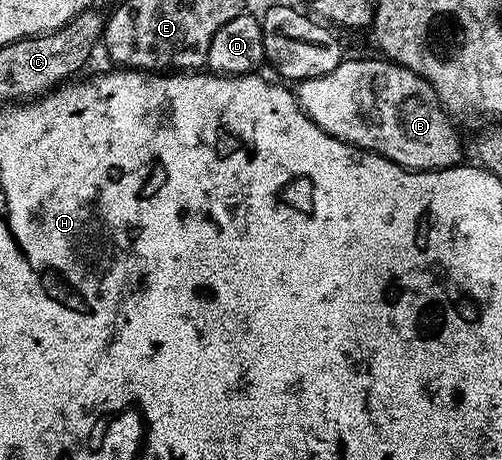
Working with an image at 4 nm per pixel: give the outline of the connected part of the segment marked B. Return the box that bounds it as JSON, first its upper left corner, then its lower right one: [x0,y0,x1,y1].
[294,56,461,170]

